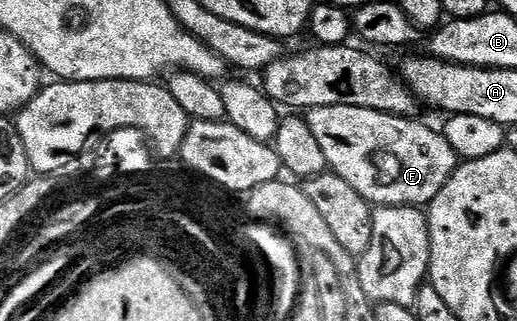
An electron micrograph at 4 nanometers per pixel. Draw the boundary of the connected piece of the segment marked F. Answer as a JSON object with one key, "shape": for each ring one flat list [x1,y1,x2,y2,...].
{"shape":[[325,106,310,109,305,119,325,153,328,169,345,178,345,182,349,182,349,186,353,186,353,190,357,190,357,194,361,194,361,198,365,198,372,206,410,208,430,205,457,167,453,146,449,146,442,131,435,129,434,132,433,129,418,124,418,119,415,118,391,116,388,112,357,106]]}

